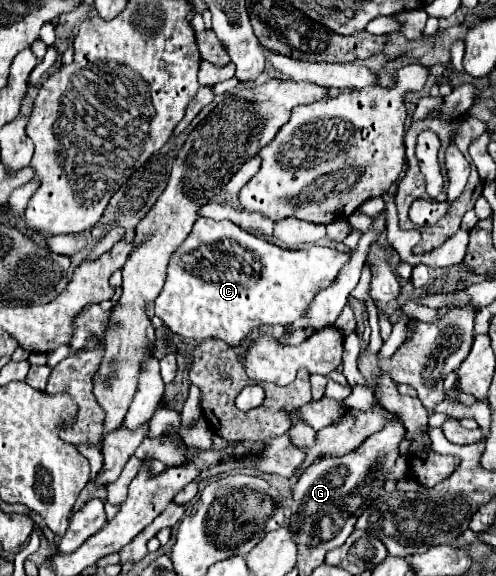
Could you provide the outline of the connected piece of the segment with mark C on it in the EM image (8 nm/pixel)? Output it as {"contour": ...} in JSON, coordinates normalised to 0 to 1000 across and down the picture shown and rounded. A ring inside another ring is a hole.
{"contour":[[[399,378],[387,403],[347,441],[331,500],[310,521],[310,542],[347,580],[387,590],[444,587],[484,601],[492,587],[532,563],[589,563],[629,517],[669,493],[706,438],[629,427],[573,434],[540,417],[516,413],[476,389]]]}

